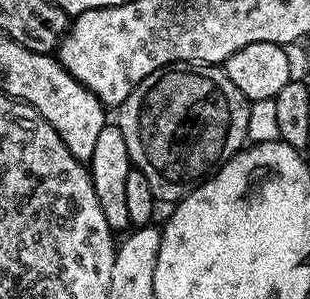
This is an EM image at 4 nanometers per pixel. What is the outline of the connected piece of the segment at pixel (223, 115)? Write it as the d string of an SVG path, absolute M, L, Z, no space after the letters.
M193 62L160 68L154 74L142 78L142 82L130 90L126 102L118 106L118 127L122 130L122 138L126 138L126 150L132 159L132 167L146 174L146 182L150 182L150 190L156 195L157 201L183 200L205 177L215 173L224 161L245 147L248 140L246 122L249 103L242 90L230 82L223 67L214 64Z

